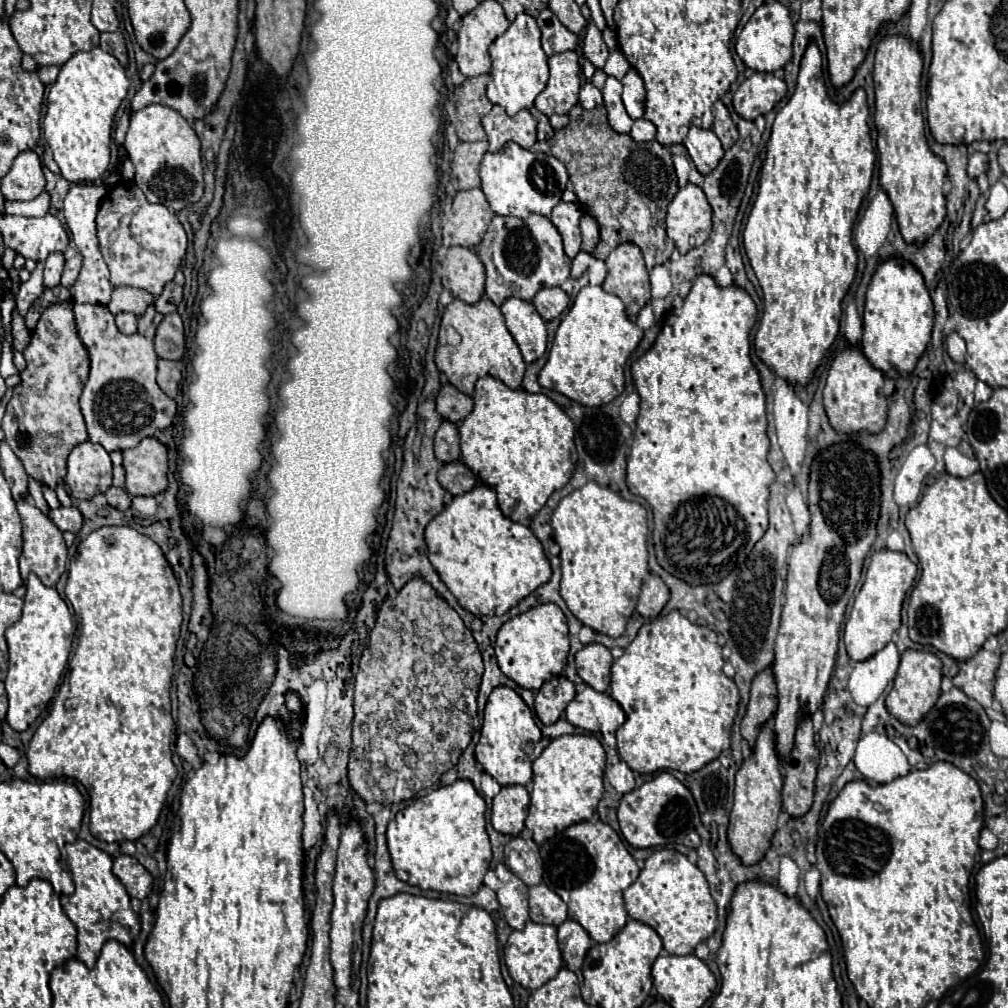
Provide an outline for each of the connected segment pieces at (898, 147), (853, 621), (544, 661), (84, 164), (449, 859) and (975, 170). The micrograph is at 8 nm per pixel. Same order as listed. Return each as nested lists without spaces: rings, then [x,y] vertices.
[[[886,36],[878,44],[874,64],[874,90],[876,90],[876,146],[880,166],[880,186],[894,204],[900,234],[906,244],[928,240],[946,218],[946,200],[942,182],[946,166],[932,154],[926,142],[924,118],[920,110],[920,74],[922,54],[904,36]]]
[[[884,548],[872,554],[864,584],[854,600],[850,618],[844,626],[844,644],[852,660],[870,658],[892,640],[894,632],[900,628],[900,612],[904,596],[914,586],[917,574],[917,565],[904,552]]]
[[[540,604],[518,614],[500,628],[494,650],[498,666],[508,678],[512,678],[520,688],[538,692],[546,680],[560,676],[566,666],[570,640],[564,612],[556,604]]]
[[[98,46],[88,52],[76,52],[62,64],[56,82],[48,92],[48,112],[42,126],[54,160],[68,182],[92,182],[108,170],[114,114],[126,98],[128,86],[130,82],[122,64]]]
[[[456,780],[406,806],[388,824],[386,840],[398,880],[422,890],[472,896],[490,868],[492,850],[486,834],[486,804],[470,780]]]
[[[974,152],[970,156],[970,162],[968,162],[968,176],[970,178],[978,178],[980,174],[984,174],[988,170],[988,156],[982,154],[982,152]]]

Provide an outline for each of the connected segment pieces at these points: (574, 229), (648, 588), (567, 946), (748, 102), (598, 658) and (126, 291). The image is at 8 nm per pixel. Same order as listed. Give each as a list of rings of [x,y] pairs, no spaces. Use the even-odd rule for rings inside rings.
[[[560,202],[554,206],[550,220],[552,224],[558,228],[560,236],[564,238],[564,252],[568,258],[574,258],[580,252],[580,244],[582,244],[582,234],[580,234],[580,220],[582,210],[578,204],[566,204]]]
[[[650,576],[644,586],[642,586],[642,592],[638,596],[638,602],[636,602],[636,612],[644,618],[658,618],[662,608],[666,606],[670,598],[670,592],[668,592],[668,586],[658,578],[658,576]]]
[[[566,920],[564,924],[558,926],[558,944],[560,944],[564,966],[580,976],[586,952],[590,950],[592,944],[588,932],[578,922]]]
[[[756,72],[748,80],[744,80],[734,92],[734,110],[746,120],[754,120],[756,116],[768,114],[784,96],[784,80],[776,78],[774,74]]]
[[[588,644],[576,654],[578,676],[596,692],[608,692],[612,662],[610,650],[602,644]]]
[[[118,286],[112,292],[112,300],[108,302],[108,310],[112,314],[118,312],[132,312],[136,316],[144,314],[144,310],[154,302],[154,296],[142,288],[132,286]]]

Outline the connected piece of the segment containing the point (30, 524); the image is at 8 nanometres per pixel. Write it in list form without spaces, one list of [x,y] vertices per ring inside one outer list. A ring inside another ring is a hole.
[[[20,500],[18,504],[18,512],[20,512],[20,518],[22,518],[22,538],[24,538],[24,548],[22,548],[22,556],[20,556],[20,576],[24,580],[22,586],[18,586],[14,590],[14,596],[18,598],[24,598],[26,594],[26,580],[28,580],[28,574],[34,572],[42,584],[46,586],[56,586],[56,582],[60,580],[62,572],[64,572],[64,566],[66,566],[66,558],[68,558],[68,550],[66,550],[66,544],[64,544],[64,538],[62,538],[62,532],[52,524],[52,520],[48,516],[44,516],[30,500]]]

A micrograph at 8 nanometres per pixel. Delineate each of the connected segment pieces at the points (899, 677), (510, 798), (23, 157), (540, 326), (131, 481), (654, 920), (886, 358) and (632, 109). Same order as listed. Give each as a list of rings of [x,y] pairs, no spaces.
[[[906,650],[902,654],[898,674],[894,678],[894,686],[886,696],[886,710],[902,724],[918,724],[926,712],[936,704],[940,696],[940,680],[942,680],[942,662],[938,656],[926,650]]]
[[[504,786],[492,800],[490,822],[496,832],[516,836],[524,830],[530,794],[524,786]]]
[[[26,150],[16,156],[10,172],[2,178],[2,194],[10,202],[28,202],[44,192],[44,184],[46,180],[38,154],[34,150]]]
[[[508,298],[502,304],[506,326],[514,336],[526,364],[538,360],[546,352],[546,326],[536,308],[520,298]]]
[[[144,438],[136,448],[124,450],[126,490],[130,496],[156,496],[166,490],[168,452],[156,438]]]
[[[656,850],[644,864],[644,870],[640,872],[638,880],[624,892],[624,904],[626,904],[626,912],[632,920],[644,922],[648,926],[652,926],[658,936],[664,942],[664,950],[674,954],[674,956],[686,956],[692,954],[694,948],[708,940],[714,930],[716,930],[716,902],[710,896],[710,888],[708,882],[704,878],[704,874],[698,870],[696,864],[692,864],[684,854],[676,852],[676,850]]]
[[[896,258],[878,264],[866,292],[864,310],[862,352],[870,364],[894,380],[898,376],[910,376],[930,342],[932,324],[934,308],[920,272],[912,264]]]
[[[630,70],[624,78],[622,78],[622,84],[624,84],[624,92],[622,92],[622,100],[624,100],[624,106],[626,106],[626,112],[632,120],[636,118],[642,118],[644,116],[644,82],[642,78],[638,76],[636,70]]]

